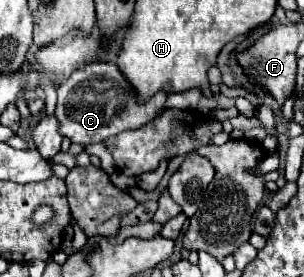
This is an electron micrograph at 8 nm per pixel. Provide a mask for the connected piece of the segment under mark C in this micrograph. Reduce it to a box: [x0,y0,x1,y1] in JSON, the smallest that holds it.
[57,63,165,145]

